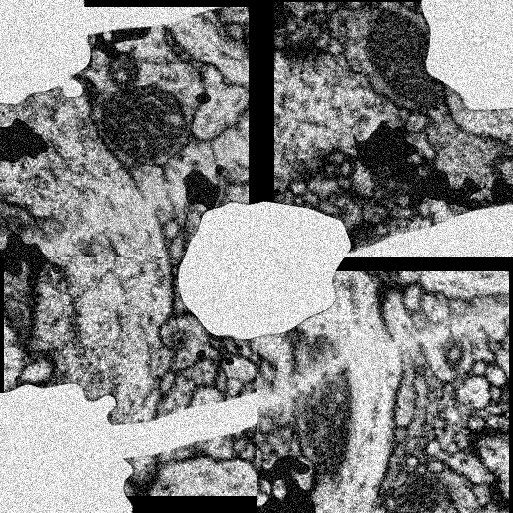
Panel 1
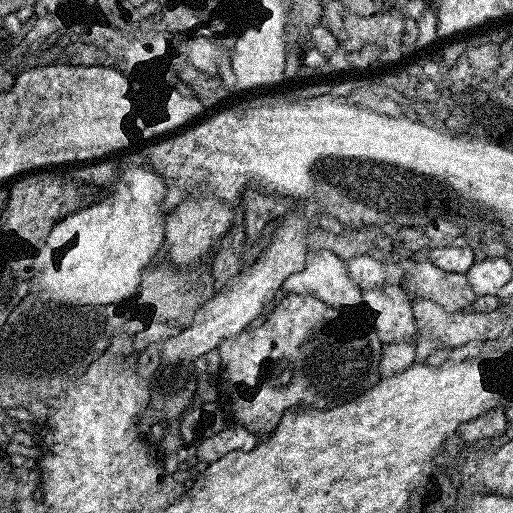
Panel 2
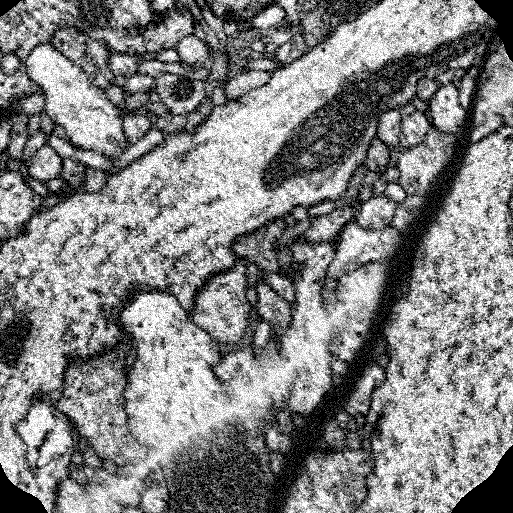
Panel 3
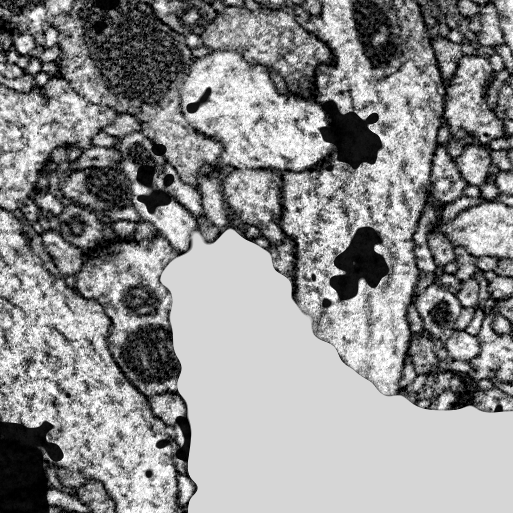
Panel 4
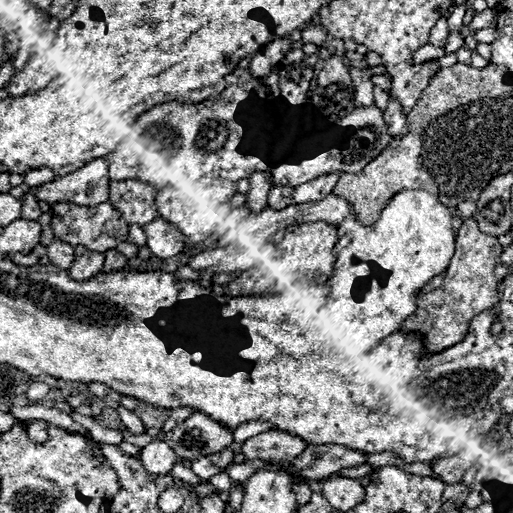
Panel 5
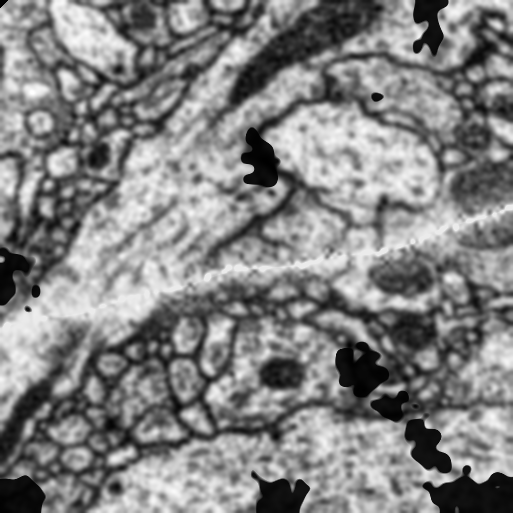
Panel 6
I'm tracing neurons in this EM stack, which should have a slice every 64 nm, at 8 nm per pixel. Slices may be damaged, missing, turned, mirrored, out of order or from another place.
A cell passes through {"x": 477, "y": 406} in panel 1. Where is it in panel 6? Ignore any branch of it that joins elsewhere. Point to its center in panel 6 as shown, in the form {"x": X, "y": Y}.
{"x": 62, "y": 161}

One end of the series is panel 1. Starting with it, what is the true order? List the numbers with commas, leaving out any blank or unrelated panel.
1, 2, 3, 4, 5, 6

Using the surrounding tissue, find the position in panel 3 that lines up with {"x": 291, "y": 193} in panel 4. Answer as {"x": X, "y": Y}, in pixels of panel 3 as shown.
{"x": 198, "y": 286}

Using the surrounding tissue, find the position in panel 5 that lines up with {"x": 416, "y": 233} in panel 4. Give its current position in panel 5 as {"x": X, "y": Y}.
{"x": 272, "y": 423}

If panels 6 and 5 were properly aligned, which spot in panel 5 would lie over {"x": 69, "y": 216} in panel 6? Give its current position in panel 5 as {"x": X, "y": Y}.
{"x": 134, "y": 410}

